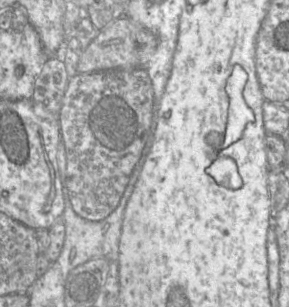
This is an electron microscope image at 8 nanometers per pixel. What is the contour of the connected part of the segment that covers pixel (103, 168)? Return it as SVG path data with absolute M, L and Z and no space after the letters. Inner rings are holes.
M143 67L70 77L59 112L66 150L66 183L74 211L90 221L105 219L119 205L151 135L154 92Z

